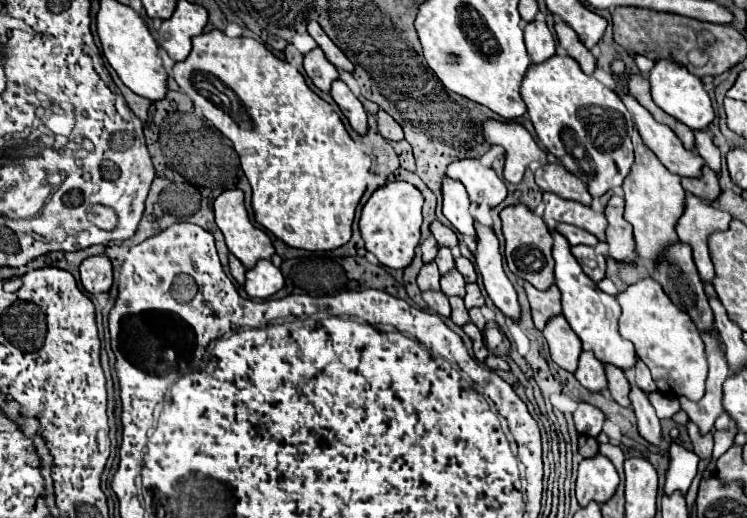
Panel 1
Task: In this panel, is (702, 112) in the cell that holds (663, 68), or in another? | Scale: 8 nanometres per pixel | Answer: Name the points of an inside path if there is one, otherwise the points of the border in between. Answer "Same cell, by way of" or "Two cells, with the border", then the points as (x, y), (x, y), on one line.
Same cell, by way of (690, 106)

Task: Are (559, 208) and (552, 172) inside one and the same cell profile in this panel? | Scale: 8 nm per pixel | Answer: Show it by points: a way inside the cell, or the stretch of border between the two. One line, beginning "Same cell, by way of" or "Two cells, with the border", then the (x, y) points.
Two cells, with the border (544, 192), (554, 193), (555, 195), (558, 195), (559, 197), (562, 197), (566, 200), (578, 201), (579, 203), (583, 203), (583, 205), (593, 206)

